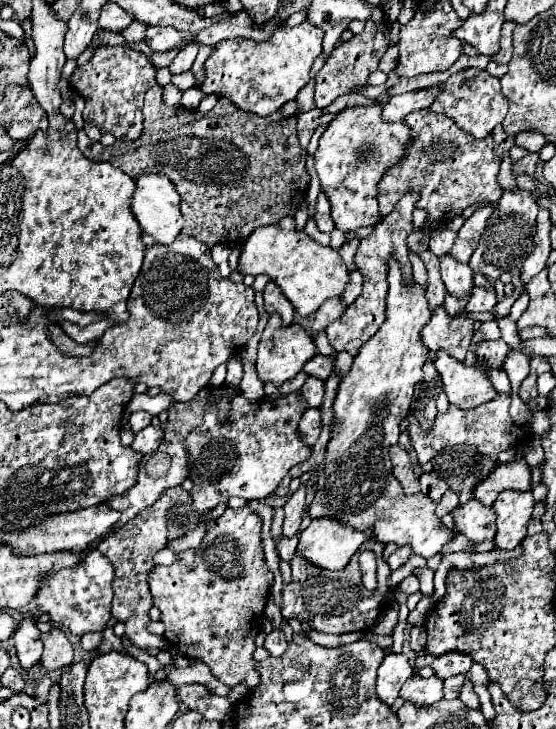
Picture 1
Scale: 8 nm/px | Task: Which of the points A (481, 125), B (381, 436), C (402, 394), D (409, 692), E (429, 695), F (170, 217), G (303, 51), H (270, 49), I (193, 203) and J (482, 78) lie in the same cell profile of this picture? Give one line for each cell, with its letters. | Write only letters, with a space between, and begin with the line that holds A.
A J
B C
D E
F
G H
I

